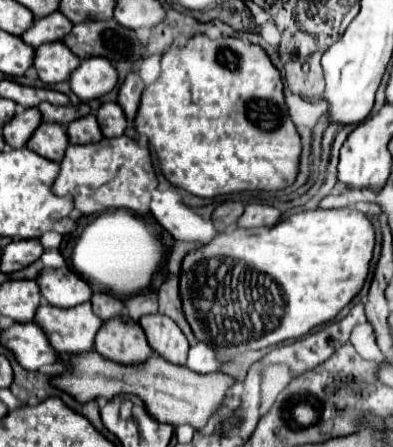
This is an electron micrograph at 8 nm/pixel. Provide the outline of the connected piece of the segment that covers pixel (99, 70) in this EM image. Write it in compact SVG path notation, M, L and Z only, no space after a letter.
M91 56L81 60L81 64L69 76L71 90L83 102L107 94L109 90L113 90L115 84L117 84L117 72L113 64L103 56Z

